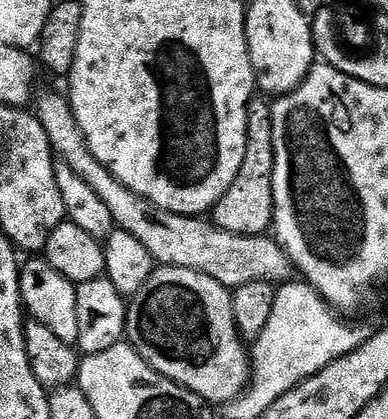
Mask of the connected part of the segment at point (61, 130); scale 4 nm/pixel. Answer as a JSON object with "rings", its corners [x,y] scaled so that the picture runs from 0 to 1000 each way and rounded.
{"rings":[[[162,224],[119,229],[98,263],[98,282],[108,308],[119,308],[142,377],[191,403],[191,413],[201,413],[201,422],[253,461],[258,477],[284,496],[284,518],[294,518],[302,544],[356,566],[356,575],[387,594],[405,630],[531,652],[531,661],[552,661],[552,671],[590,690],[678,666],[719,680],[755,663],[753,623],[709,568],[572,551],[534,520],[438,508],[325,451],[325,442],[314,442],[314,432],[304,432],[304,422],[294,422],[294,413],[284,413],[284,403],[232,365],[232,346],[191,279],[191,260]]]}

